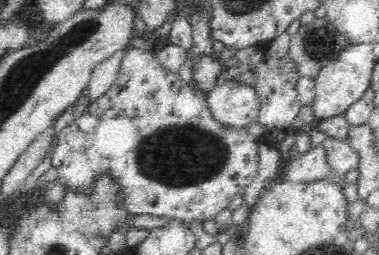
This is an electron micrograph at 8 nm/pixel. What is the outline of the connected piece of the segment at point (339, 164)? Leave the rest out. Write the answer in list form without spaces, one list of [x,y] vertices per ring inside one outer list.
[[[327,137],[321,145],[332,174],[345,175],[357,168],[358,154],[351,148],[348,139]]]

